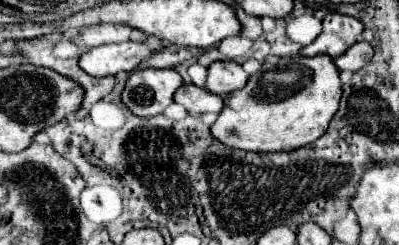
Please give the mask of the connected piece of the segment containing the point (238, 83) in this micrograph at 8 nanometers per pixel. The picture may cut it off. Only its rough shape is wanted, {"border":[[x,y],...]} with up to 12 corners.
{"border":[[220,60],[208,68],[204,88],[230,96],[248,74],[238,62]]}

